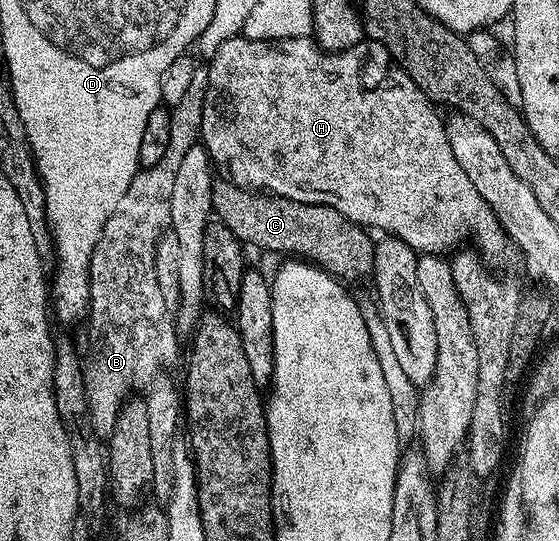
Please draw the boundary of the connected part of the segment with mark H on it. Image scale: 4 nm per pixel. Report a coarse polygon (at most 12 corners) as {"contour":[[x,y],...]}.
{"contour":[[240,34],[201,143],[235,186],[424,255],[509,238],[364,41]]}

